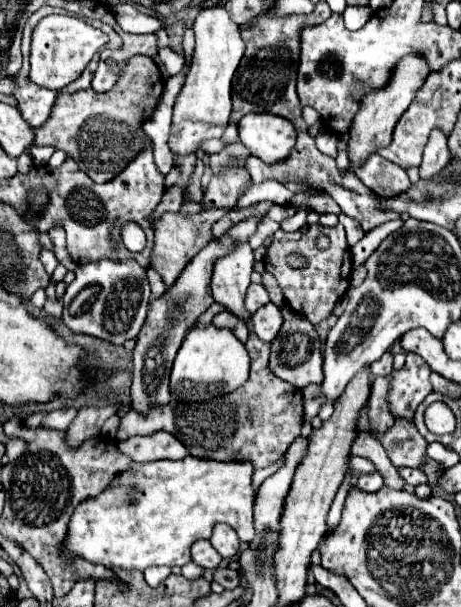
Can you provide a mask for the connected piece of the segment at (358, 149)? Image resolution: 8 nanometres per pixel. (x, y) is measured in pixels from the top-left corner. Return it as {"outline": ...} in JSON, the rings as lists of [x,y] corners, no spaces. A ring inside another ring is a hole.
{"outline":[[[408,53],[404,55],[396,67],[392,69],[386,85],[382,89],[374,89],[370,91],[362,103],[360,103],[360,111],[356,113],[352,127],[350,127],[350,141],[348,141],[348,157],[352,161],[352,165],[360,165],[360,161],[368,155],[372,155],[376,149],[388,145],[392,141],[392,129],[396,125],[396,121],[400,119],[400,115],[408,109],[408,105],[412,103],[416,91],[420,89],[420,85],[426,81],[430,73],[428,61],[424,55],[420,53]]]}

